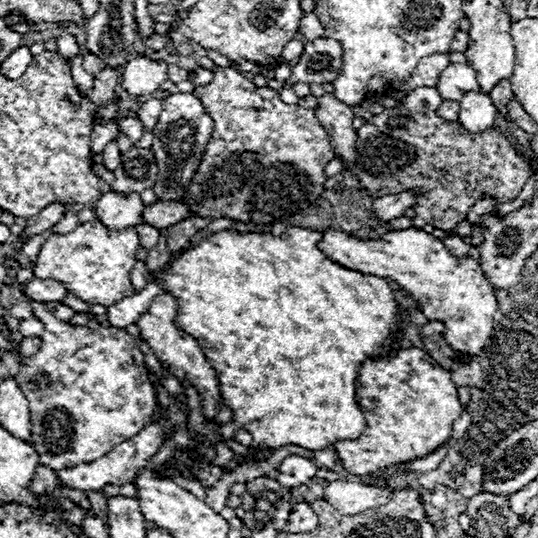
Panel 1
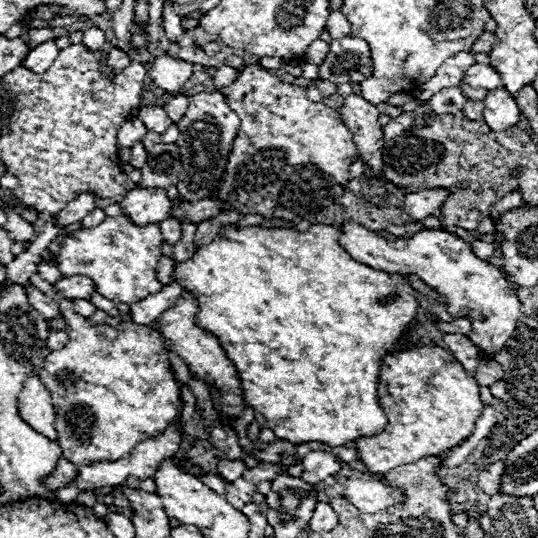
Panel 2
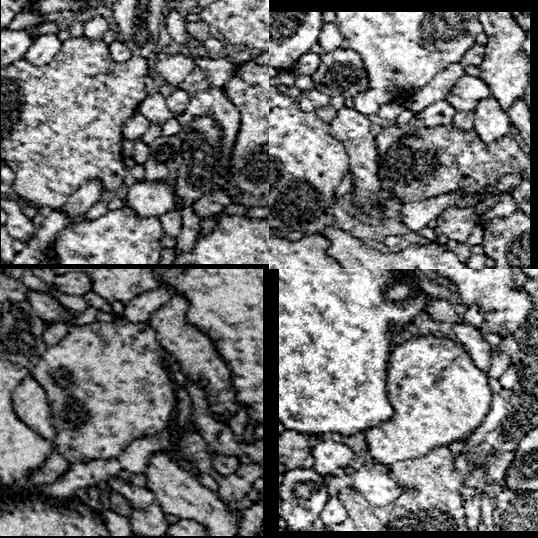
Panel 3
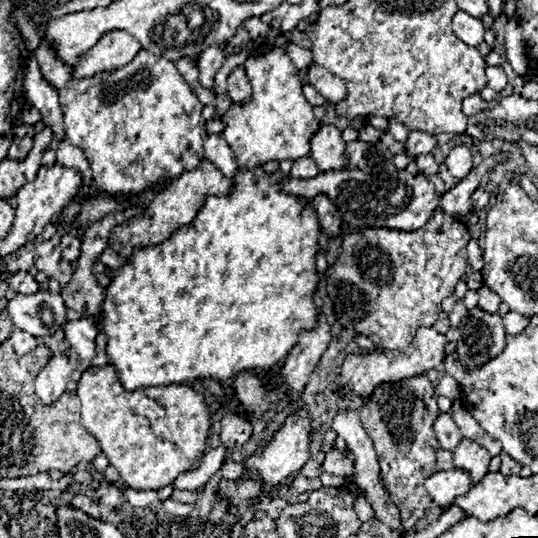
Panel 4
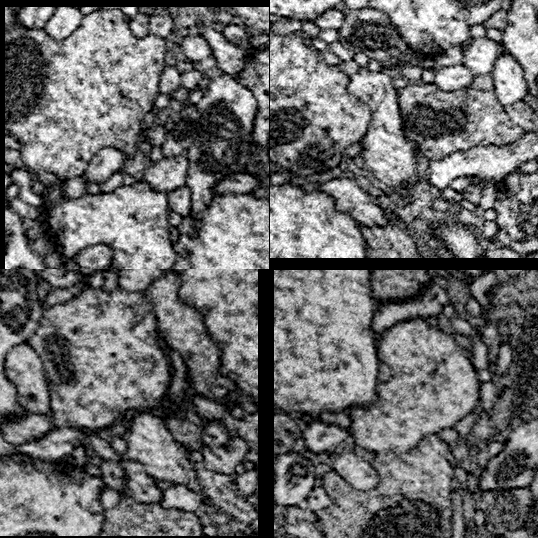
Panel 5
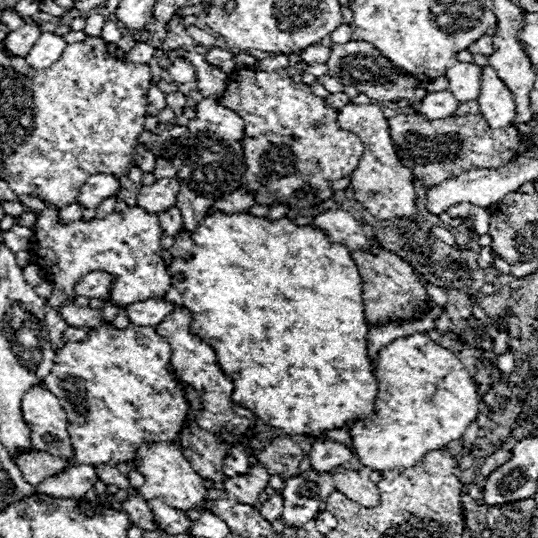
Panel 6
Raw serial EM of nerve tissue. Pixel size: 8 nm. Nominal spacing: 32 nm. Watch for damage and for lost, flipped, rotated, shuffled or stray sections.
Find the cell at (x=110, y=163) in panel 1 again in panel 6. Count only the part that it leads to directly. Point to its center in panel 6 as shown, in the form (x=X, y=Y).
(x=146, y=160)

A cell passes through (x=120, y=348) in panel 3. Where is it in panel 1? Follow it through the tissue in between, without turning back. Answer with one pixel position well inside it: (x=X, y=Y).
(x=87, y=389)

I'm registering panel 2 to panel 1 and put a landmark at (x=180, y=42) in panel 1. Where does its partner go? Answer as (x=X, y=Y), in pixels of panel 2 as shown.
(x=205, y=40)

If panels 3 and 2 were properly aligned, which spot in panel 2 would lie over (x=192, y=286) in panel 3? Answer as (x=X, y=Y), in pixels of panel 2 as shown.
(x=199, y=289)

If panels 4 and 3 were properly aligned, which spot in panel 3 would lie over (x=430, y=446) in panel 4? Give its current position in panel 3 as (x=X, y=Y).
(x=448, y=132)

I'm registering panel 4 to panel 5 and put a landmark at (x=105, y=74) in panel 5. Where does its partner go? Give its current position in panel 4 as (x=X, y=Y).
(x=422, y=77)

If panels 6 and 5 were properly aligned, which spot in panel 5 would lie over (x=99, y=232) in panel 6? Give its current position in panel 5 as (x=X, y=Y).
(x=108, y=204)

